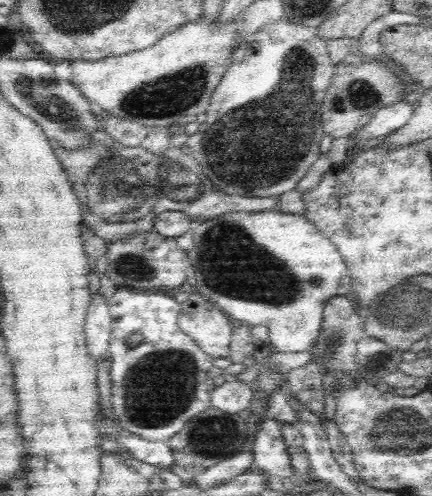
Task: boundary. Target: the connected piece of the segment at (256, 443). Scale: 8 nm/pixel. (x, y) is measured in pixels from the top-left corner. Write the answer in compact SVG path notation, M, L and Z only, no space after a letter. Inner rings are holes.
M262 417L255 426L253 438L253 466L257 472L290 478L294 471L290 467L288 446L283 441L282 424Z

